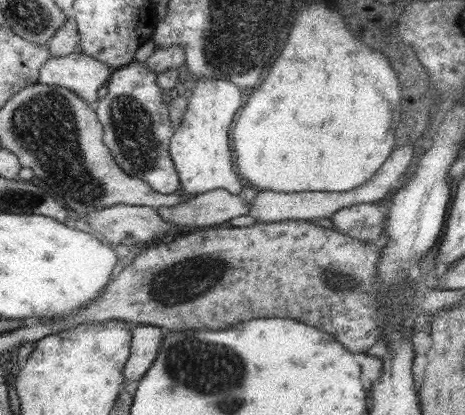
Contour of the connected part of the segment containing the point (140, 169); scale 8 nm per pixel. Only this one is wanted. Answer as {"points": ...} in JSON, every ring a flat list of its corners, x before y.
{"points":[[138,61,113,71,107,86,107,95,101,101,97,101,97,116,104,125,104,143,111,149,116,163,129,175,147,181,157,192,168,195,175,193,179,188,180,175,171,162,172,156,169,156,169,142,172,142,174,134,169,120,168,104,163,101,162,90,156,84,156,78,155,73,145,63]]}

